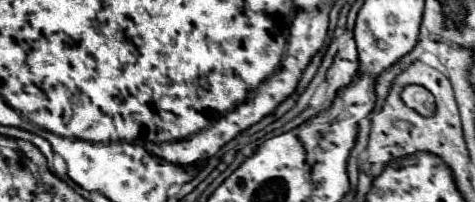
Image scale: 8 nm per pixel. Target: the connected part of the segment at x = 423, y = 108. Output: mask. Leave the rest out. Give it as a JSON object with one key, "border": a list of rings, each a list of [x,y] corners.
{"border":[[[409,85],[403,89],[401,99],[407,107],[415,109],[419,115],[431,117],[435,113],[435,97],[421,85]]]}

